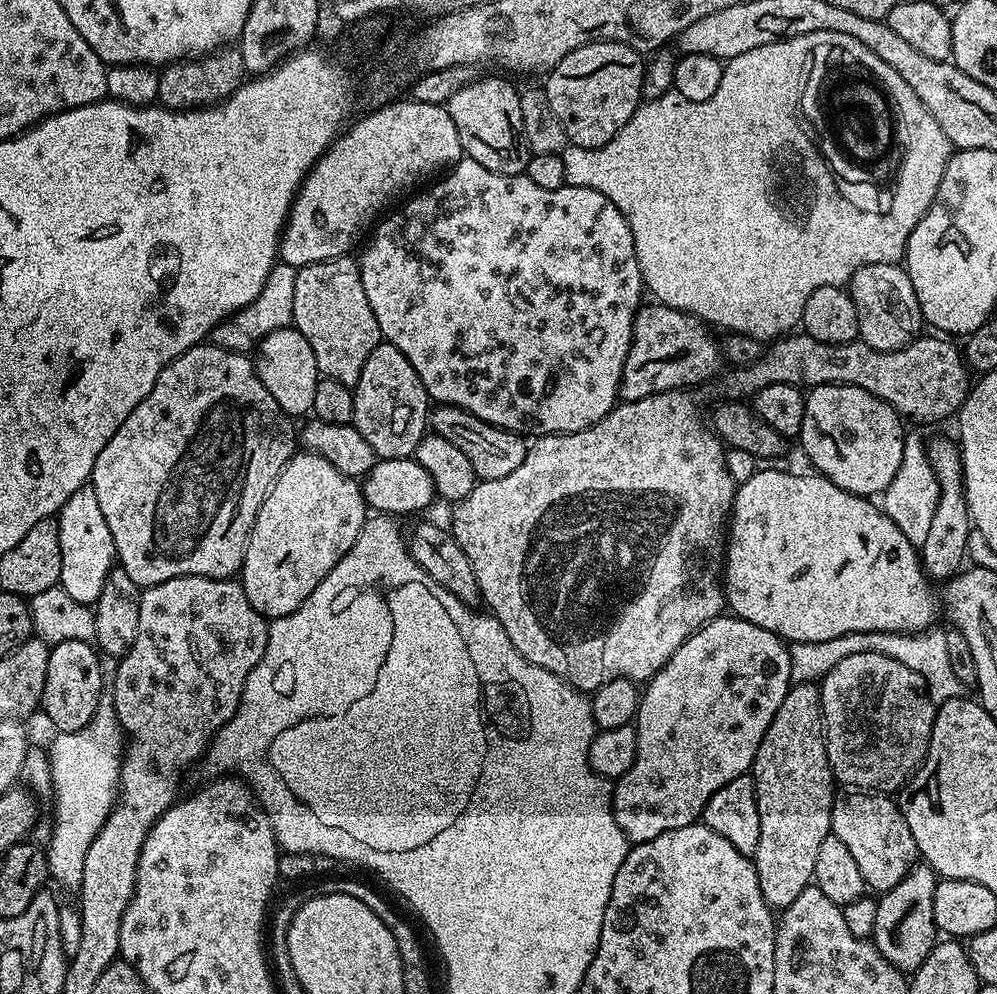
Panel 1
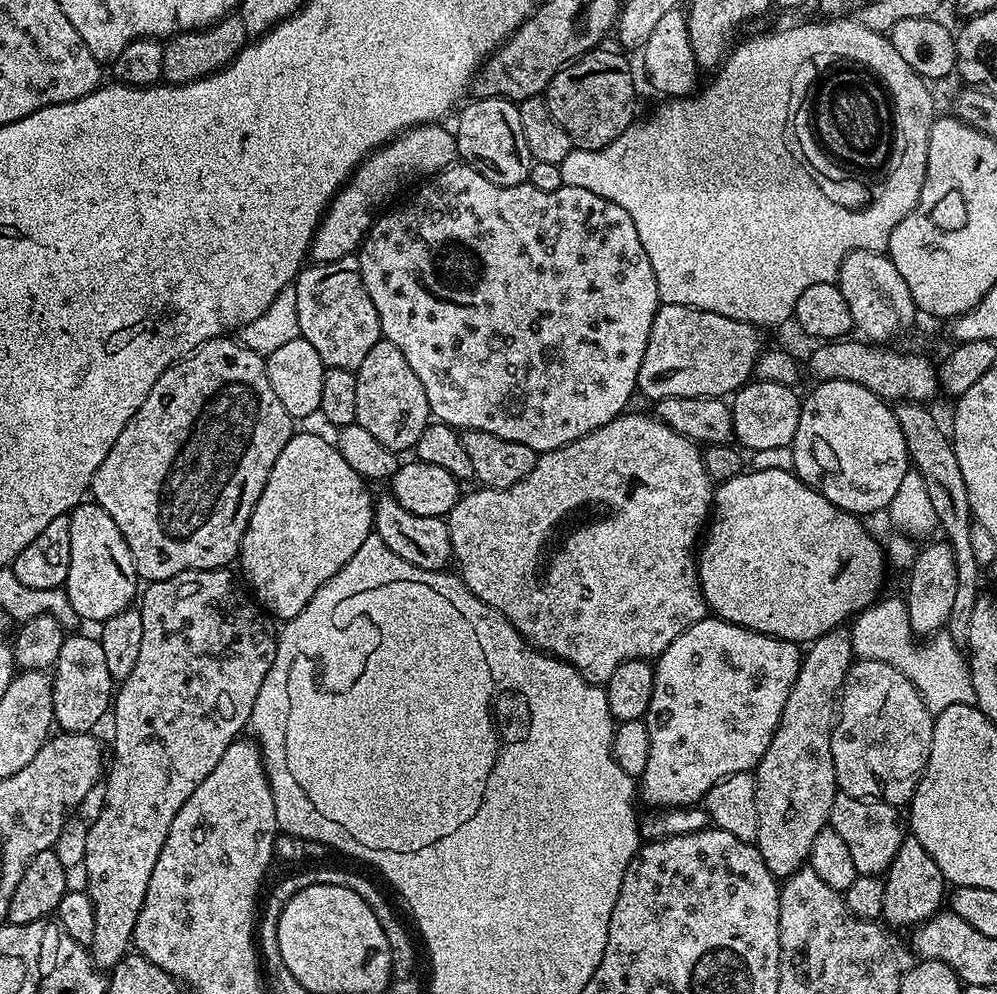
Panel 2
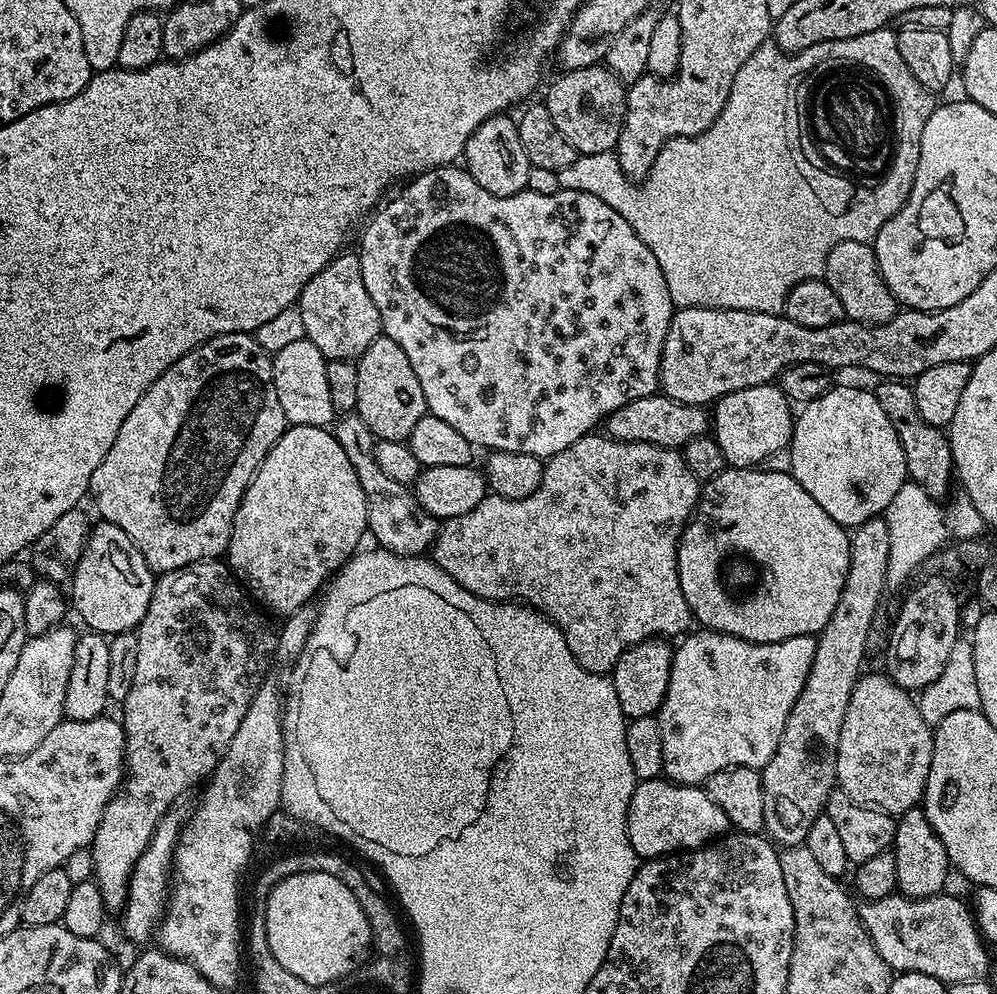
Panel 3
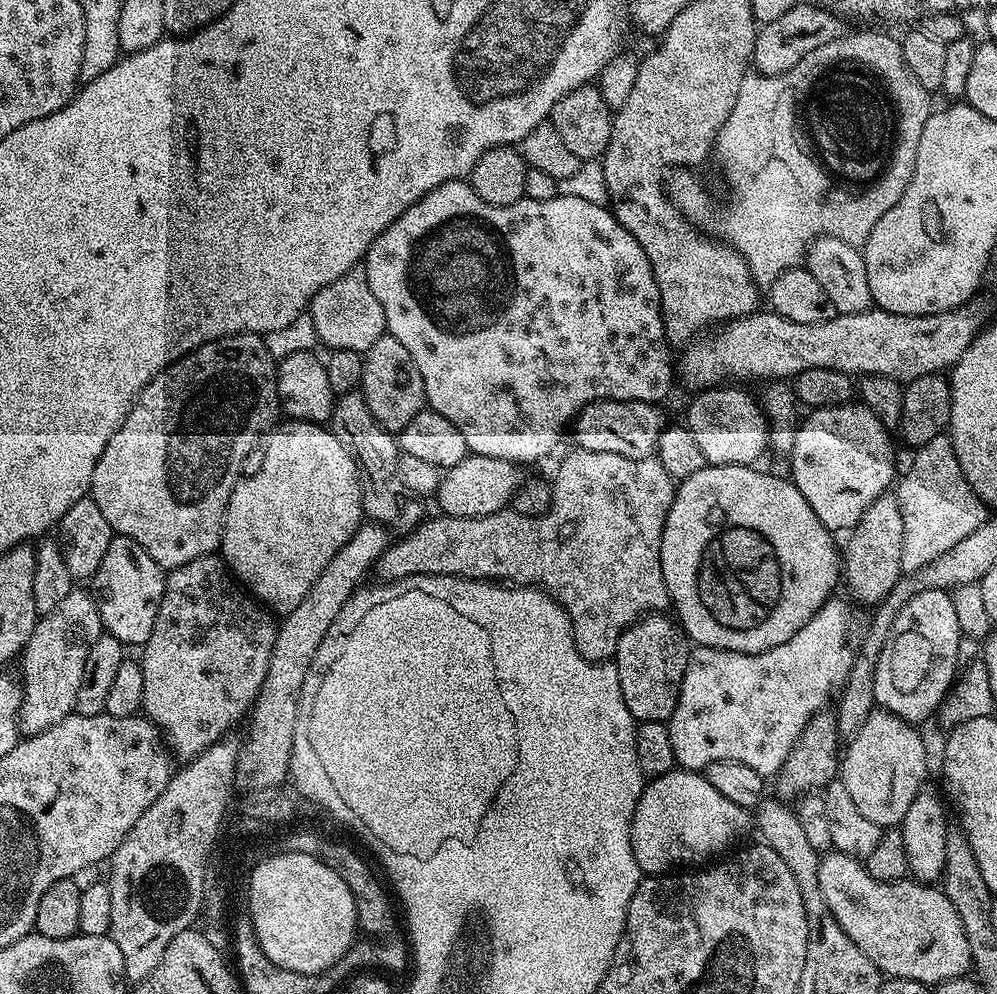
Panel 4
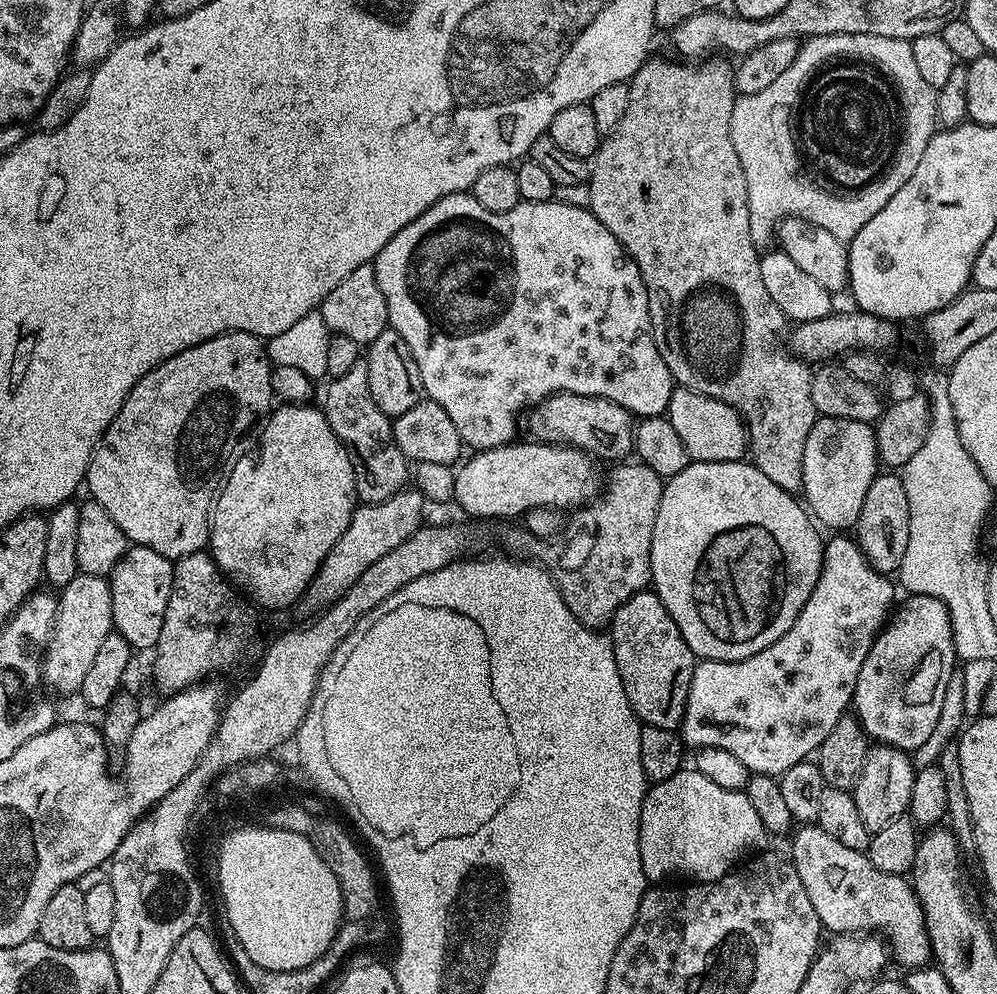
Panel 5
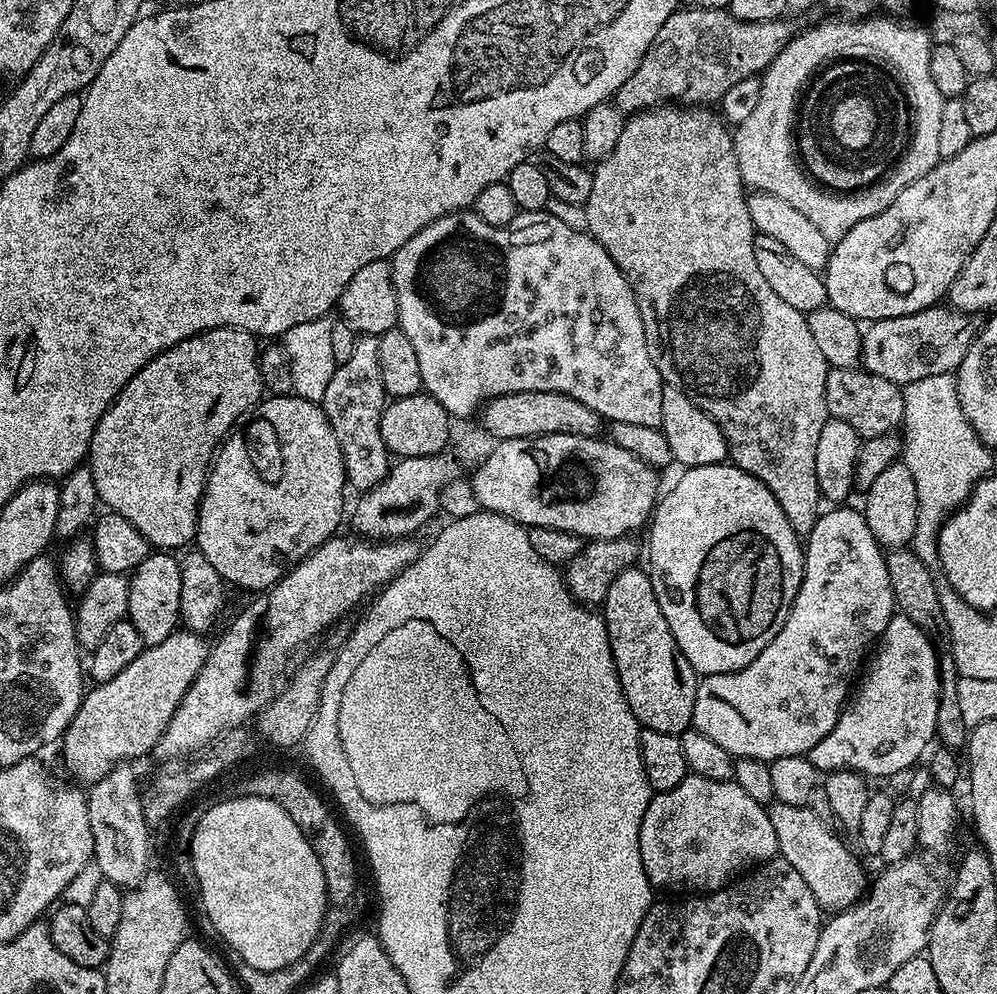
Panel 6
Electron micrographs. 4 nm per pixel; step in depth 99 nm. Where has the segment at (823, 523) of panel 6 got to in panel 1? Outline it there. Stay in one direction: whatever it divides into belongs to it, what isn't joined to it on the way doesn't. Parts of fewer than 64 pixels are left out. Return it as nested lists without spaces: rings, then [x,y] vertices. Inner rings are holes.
[[[721,614],[690,634],[643,685],[640,709],[634,721],[638,738],[634,766],[615,781],[612,789],[614,822],[618,822],[629,842],[650,842],[650,838],[658,838],[658,834],[666,834],[666,830],[697,823],[712,795],[722,790],[726,782],[734,782],[734,778],[751,769],[762,734],[766,734],[793,683],[788,650],[789,645],[770,630],[762,630],[762,626],[754,626],[754,622],[746,622],[738,616]]]

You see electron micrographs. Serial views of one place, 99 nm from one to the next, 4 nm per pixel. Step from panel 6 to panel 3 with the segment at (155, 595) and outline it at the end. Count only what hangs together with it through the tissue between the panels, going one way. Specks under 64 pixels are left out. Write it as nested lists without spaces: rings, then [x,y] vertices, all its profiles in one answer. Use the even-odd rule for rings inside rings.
[[[106,519],[99,523],[91,525],[82,558],[70,573],[70,604],[84,619],[85,629],[101,634],[130,632],[146,618],[157,577],[126,530]]]

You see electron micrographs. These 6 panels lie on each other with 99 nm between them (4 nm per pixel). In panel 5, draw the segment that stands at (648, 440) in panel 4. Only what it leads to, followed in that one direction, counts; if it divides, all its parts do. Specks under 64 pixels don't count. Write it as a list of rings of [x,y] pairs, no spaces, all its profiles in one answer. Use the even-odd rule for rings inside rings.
[[[559,392],[535,405],[527,416],[528,432],[532,435],[529,437],[533,441],[577,448],[600,462],[620,462],[633,455],[636,432],[634,417],[625,408],[618,406],[618,402],[610,402],[610,398]]]

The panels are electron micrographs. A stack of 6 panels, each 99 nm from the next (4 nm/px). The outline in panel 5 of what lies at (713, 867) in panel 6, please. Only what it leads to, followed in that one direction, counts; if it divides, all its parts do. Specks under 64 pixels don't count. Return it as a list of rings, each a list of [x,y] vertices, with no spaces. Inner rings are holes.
[[[685,767],[670,778],[655,781],[644,793],[638,842],[642,854],[642,870],[649,882],[664,882],[667,876],[684,875],[689,876],[687,879],[692,882],[713,884],[737,867],[741,858],[760,850],[755,848],[762,847],[764,839],[769,839],[769,836],[762,818],[758,816],[758,810],[754,810],[754,805],[750,803],[747,791],[722,790],[722,786],[698,774],[695,767]]]

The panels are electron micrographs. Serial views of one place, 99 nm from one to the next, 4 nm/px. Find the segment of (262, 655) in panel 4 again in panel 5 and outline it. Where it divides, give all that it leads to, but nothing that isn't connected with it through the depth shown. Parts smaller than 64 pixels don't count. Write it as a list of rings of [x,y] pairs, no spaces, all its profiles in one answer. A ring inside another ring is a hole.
[[[207,551],[182,557],[173,563],[172,569],[174,582],[170,586],[170,602],[166,602],[162,634],[158,634],[154,649],[156,657],[152,660],[152,676],[164,694],[183,692],[185,688],[211,677],[208,676],[211,672],[230,667],[247,650],[248,639],[256,632],[257,609],[233,587]]]

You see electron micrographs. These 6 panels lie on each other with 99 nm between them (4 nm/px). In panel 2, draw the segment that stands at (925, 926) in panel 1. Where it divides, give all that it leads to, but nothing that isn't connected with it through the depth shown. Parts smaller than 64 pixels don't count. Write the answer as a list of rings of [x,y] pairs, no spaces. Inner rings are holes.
[[[905,838],[902,846],[898,846],[898,854],[894,862],[890,862],[884,876],[884,885],[886,886],[886,898],[882,902],[884,907],[882,920],[885,925],[893,924],[896,928],[911,930],[923,924],[924,921],[941,911],[943,904],[940,903],[943,900],[945,903],[946,900],[946,881],[942,870],[938,870],[938,862],[930,858],[922,842],[911,838]]]

